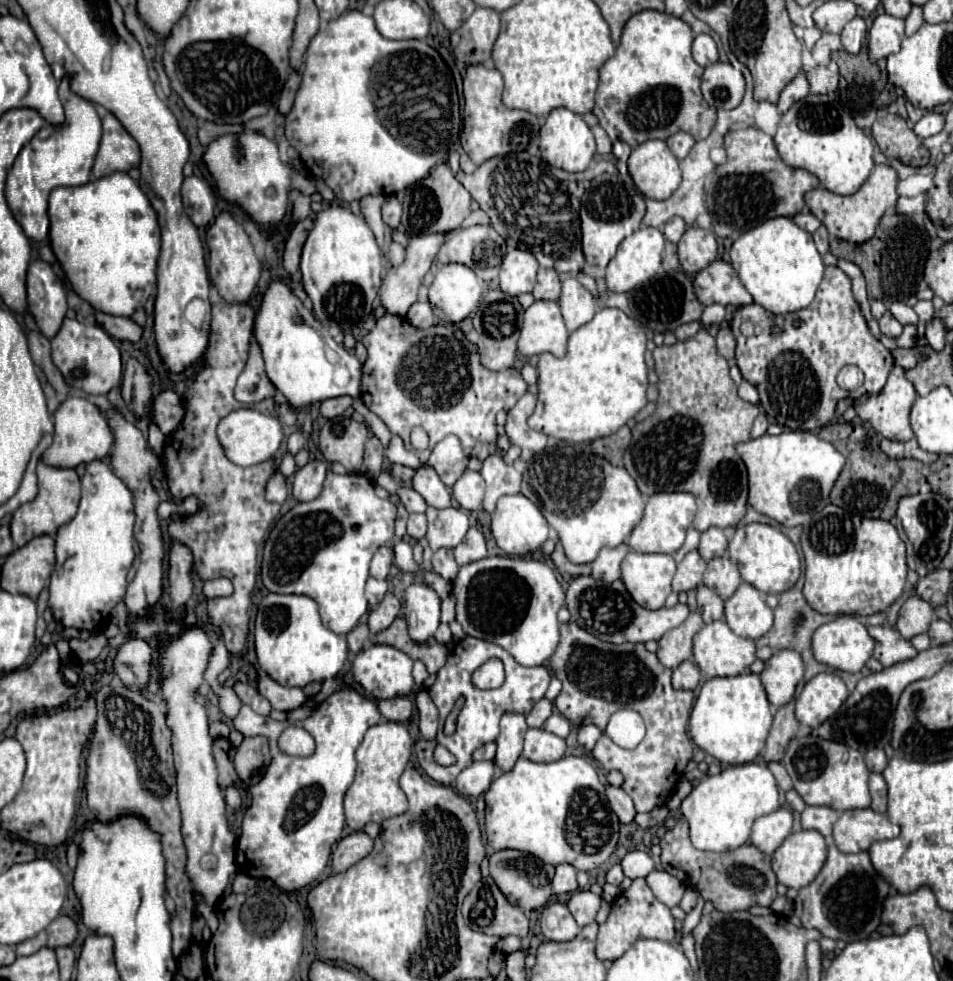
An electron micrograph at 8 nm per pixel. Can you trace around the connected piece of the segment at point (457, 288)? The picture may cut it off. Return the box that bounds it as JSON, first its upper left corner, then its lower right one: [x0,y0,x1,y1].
[428,263,484,323]

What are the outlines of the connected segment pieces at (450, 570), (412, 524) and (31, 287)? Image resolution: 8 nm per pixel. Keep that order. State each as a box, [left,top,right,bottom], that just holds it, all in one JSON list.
[[432,549,458,581],[408,513,426,539],[26,259,68,339]]

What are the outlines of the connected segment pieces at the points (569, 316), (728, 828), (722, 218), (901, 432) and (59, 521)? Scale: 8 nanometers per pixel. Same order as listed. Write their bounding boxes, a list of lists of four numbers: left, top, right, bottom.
[[558,277,618,331],[680,763,778,851],[712,127,820,237],[854,367,916,441],[10,461,80,547]]

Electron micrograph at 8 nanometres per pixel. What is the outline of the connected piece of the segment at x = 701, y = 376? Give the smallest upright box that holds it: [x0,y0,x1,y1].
[624,329,760,531]

